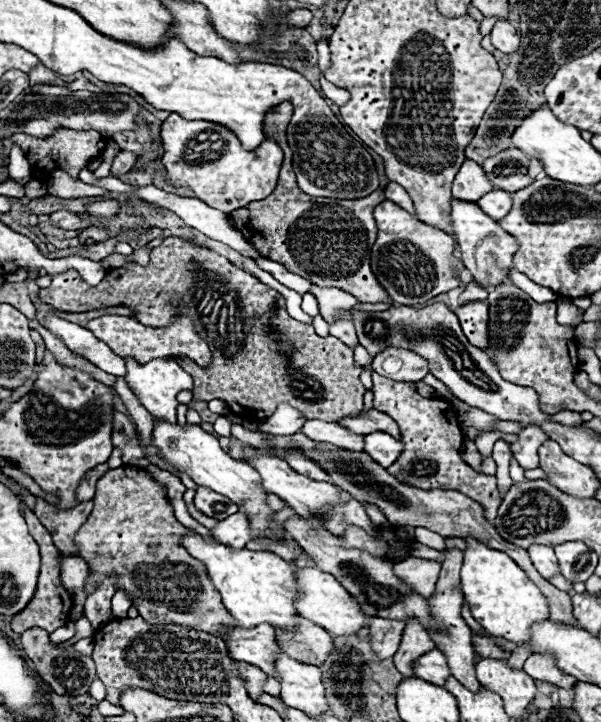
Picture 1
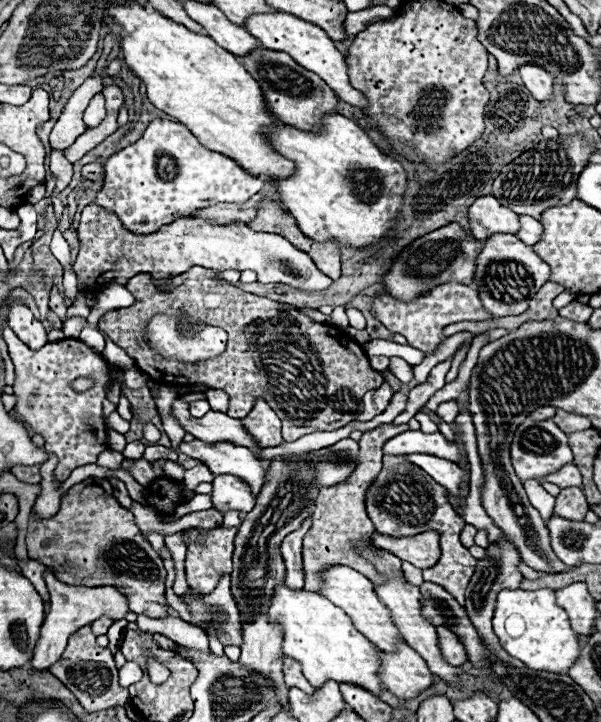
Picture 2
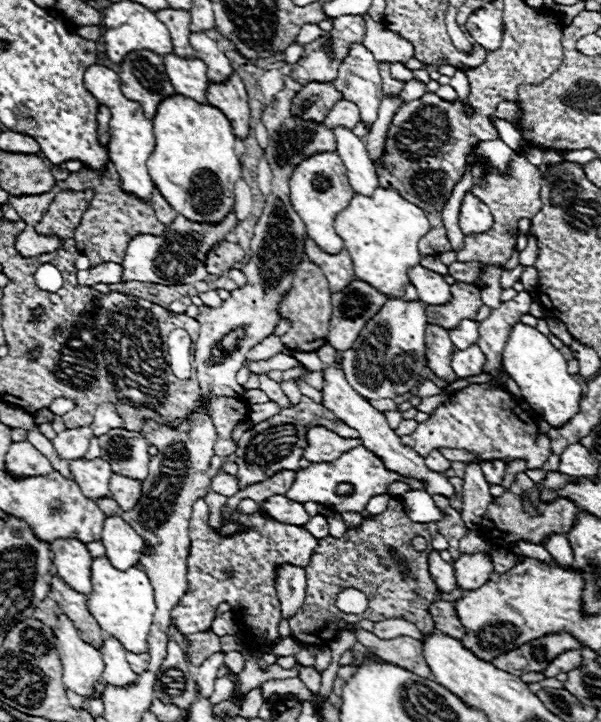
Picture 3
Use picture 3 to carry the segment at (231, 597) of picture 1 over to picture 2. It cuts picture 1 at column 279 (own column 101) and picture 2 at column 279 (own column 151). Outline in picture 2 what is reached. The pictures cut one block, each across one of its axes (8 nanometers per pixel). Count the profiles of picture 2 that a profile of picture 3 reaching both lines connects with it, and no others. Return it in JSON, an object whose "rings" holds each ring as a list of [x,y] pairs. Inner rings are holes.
{"rings":[[[282,582],[274,588],[268,618],[284,632],[282,652],[300,662],[302,674],[312,686],[322,686],[324,680],[332,678],[336,682],[356,682],[358,686],[372,690],[372,694],[380,694],[382,682],[376,676],[380,658],[374,644],[368,642],[368,638],[352,626],[352,620],[344,610],[328,602],[328,598],[308,590],[292,590]]]}

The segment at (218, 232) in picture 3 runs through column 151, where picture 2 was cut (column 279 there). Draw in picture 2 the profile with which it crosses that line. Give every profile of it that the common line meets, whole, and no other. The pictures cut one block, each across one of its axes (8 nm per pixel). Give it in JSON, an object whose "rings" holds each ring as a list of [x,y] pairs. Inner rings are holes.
{"rings":[[[88,204],[82,212],[82,220],[78,226],[80,236],[80,254],[74,262],[74,272],[84,280],[90,290],[88,306],[94,306],[94,292],[108,282],[126,284],[128,278],[148,272],[152,280],[166,280],[186,272],[192,266],[216,268],[216,270],[254,270],[258,274],[258,282],[270,284],[290,284],[292,288],[320,292],[332,286],[332,280],[316,268],[312,258],[302,250],[294,248],[286,238],[272,232],[256,232],[246,224],[230,222],[216,224],[202,218],[180,218],[172,224],[162,226],[154,234],[134,234],[116,218],[116,214],[104,210],[98,204]]]}

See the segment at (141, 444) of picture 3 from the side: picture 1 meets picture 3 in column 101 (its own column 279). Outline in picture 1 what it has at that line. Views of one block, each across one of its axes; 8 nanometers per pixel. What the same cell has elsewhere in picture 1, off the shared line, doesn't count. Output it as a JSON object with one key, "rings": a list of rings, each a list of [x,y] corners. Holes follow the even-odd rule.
{"rings":[[[294,434],[294,436],[272,436],[272,446],[278,448],[288,448],[290,446],[300,446],[308,458],[320,462],[320,466],[330,474],[330,482],[344,488],[346,492],[350,492],[356,500],[362,502],[370,502],[376,504],[386,518],[390,520],[390,524],[398,524],[398,526],[424,526],[444,538],[462,538],[466,534],[482,540],[486,546],[494,548],[494,550],[504,550],[526,574],[528,578],[540,588],[540,592],[548,598],[548,610],[550,610],[550,618],[554,622],[566,622],[572,626],[578,626],[576,618],[572,616],[572,602],[570,602],[570,594],[564,594],[562,590],[558,590],[556,586],[552,586],[548,580],[544,580],[536,568],[532,566],[528,552],[520,546],[512,546],[512,542],[504,542],[504,538],[500,538],[500,534],[496,534],[496,528],[484,518],[484,508],[470,500],[468,496],[460,494],[460,492],[452,492],[452,490],[420,490],[420,488],[412,488],[402,484],[400,480],[396,480],[392,474],[386,472],[386,468],[382,468],[380,464],[372,462],[372,458],[368,458],[368,454],[364,452],[350,452],[338,446],[332,446],[328,442],[312,442],[308,438],[304,438],[304,434]]]}

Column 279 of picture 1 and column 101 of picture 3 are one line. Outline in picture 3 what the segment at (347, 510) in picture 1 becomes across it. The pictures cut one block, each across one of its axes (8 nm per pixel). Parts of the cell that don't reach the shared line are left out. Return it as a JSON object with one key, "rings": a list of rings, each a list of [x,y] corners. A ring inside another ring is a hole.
{"rings":[[[76,458],[70,462],[70,472],[74,476],[74,480],[78,482],[80,490],[88,496],[88,498],[100,498],[100,496],[108,496],[108,484],[110,484],[110,476],[114,474],[110,464],[102,458],[94,458],[94,460],[86,460],[86,458]]]}

